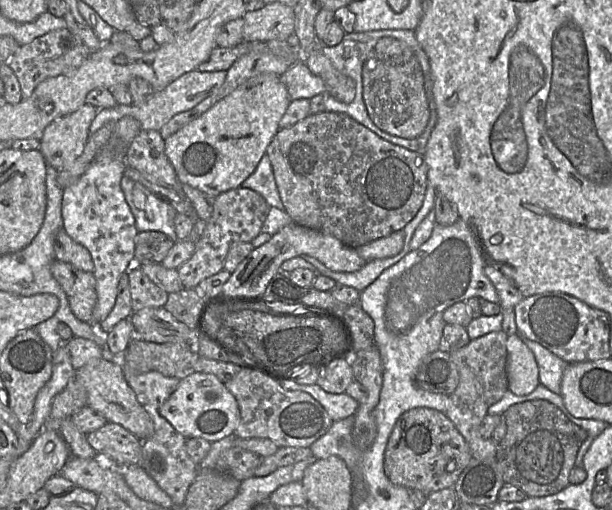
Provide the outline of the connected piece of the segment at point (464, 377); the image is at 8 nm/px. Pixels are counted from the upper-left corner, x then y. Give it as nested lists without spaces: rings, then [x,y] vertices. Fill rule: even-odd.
[[[494,331],[471,340],[466,346],[449,350],[452,361],[459,372],[459,384],[450,395],[445,412],[469,446],[473,459],[495,459],[497,443],[481,436],[479,427],[488,414],[488,409],[500,401],[508,390],[506,333]]]

